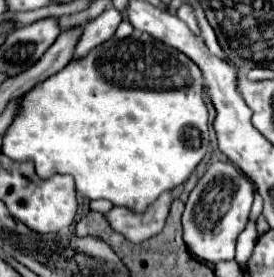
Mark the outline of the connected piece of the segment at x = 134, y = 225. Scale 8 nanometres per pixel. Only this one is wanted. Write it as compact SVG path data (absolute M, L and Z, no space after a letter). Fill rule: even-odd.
M167 191L155 203L151 203L147 211L143 211L141 215L129 211L127 207L113 207L105 217L117 233L125 235L133 243L141 243L157 235L165 227L171 201L173 201L173 191Z

